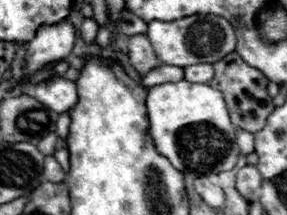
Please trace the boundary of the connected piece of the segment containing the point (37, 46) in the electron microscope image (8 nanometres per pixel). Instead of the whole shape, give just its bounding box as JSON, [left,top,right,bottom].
[26,19,74,73]

